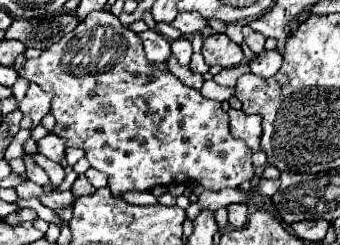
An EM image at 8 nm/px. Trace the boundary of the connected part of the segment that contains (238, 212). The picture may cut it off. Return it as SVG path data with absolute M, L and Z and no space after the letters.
M230 204L230 206L226 206L226 210L228 210L228 220L234 228L242 228L246 224L246 218L248 218L246 204Z

